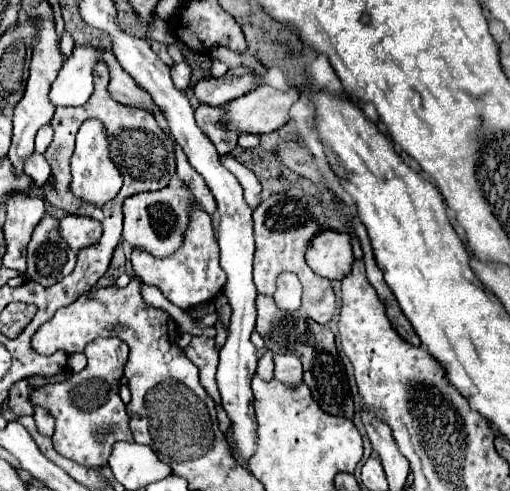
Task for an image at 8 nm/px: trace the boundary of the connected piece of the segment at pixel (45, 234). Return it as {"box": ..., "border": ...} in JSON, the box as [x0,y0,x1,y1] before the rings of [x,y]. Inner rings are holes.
{"box":[24,214,76,286],"border":[[[46,214],[40,220],[40,224],[34,228],[32,238],[28,242],[28,248],[26,248],[26,262],[28,262],[28,270],[26,270],[24,278],[34,280],[42,286],[52,286],[74,270],[76,254],[68,244],[64,244],[64,238],[58,234],[58,218]]]}

